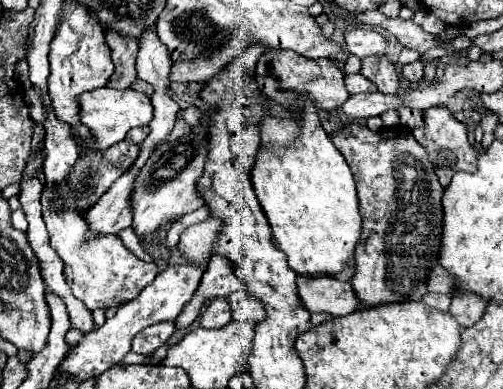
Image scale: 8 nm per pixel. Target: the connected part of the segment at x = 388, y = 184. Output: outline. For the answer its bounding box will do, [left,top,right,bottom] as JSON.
[330,123,444,307]

